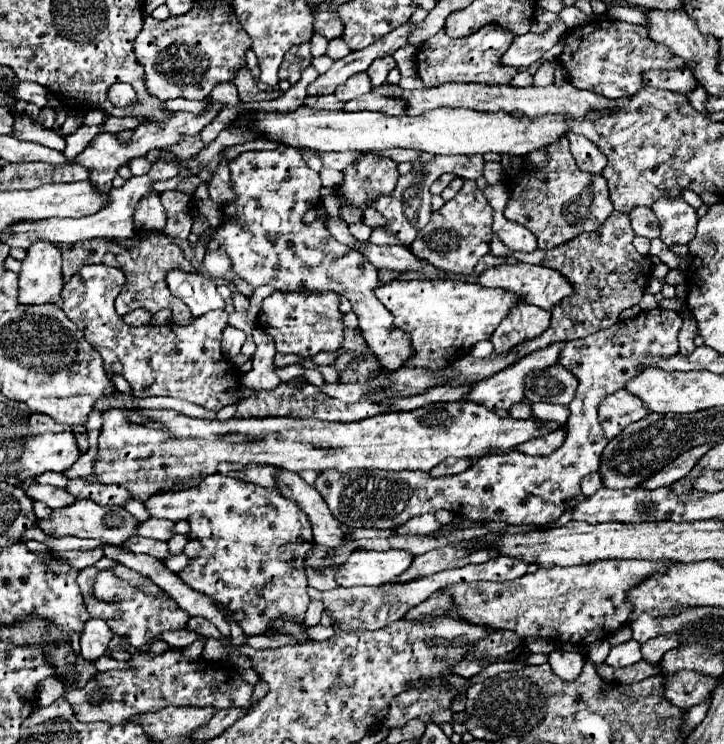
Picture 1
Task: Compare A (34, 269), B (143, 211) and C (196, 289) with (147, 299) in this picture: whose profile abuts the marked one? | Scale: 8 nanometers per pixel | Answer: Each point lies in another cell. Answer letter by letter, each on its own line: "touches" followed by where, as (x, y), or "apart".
A: touches (61, 266)
B: touches (149, 230)
C: touches (172, 293)

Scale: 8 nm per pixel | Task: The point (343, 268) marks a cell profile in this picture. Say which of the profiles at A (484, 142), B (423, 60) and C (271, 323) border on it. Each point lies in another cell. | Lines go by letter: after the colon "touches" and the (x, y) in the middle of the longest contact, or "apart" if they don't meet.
A: touches (289, 145)
B: apart
C: touches (307, 290)

